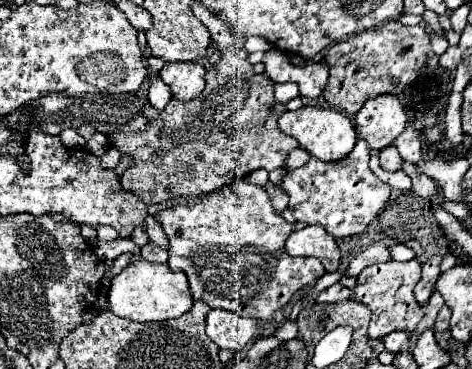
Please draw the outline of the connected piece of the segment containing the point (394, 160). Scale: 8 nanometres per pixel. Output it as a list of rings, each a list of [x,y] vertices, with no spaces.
[[[395,146],[383,148],[381,154],[379,154],[379,160],[381,160],[381,168],[387,170],[387,172],[397,172],[397,170],[401,170],[401,162],[403,162],[403,160],[401,160],[399,152],[395,150]]]

